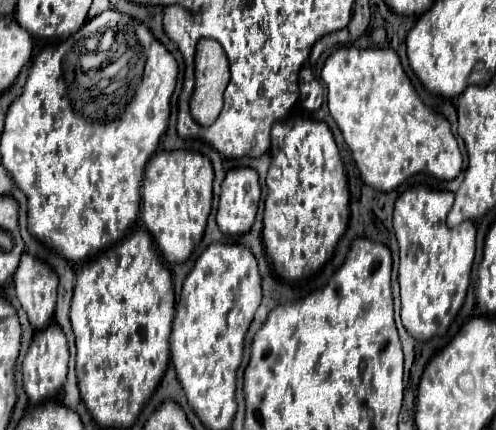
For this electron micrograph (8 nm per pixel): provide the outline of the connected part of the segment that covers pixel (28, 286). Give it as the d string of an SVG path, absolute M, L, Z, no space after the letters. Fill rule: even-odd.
M24 254L20 266L14 274L16 296L28 314L30 324L40 330L52 320L56 306L56 272L32 254Z

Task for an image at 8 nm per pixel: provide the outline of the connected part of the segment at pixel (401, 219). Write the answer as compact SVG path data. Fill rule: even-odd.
M426 184L408 188L394 208L394 232L400 246L400 296L402 296L402 324L416 340L430 340L432 336L446 334L450 322L464 304L466 290L470 286L470 272L476 252L476 226L472 222L462 222L454 230L446 226L446 214L452 208L455 195L448 190L434 190Z

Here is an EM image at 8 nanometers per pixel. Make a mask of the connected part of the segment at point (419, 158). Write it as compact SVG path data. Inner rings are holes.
M353 46L338 48L338 50L326 60L326 64L324 64L324 68L322 68L322 80L324 80L326 86L328 86L328 108L330 108L330 116L334 118L334 122L338 124L338 128L342 130L342 136L344 136L344 140L346 140L350 152L352 152L352 158L354 158L354 162L356 162L356 166L358 166L358 170L360 170L360 176L362 176L362 180L364 180L368 186L372 186L374 190L380 190L380 192L392 192L392 190L398 188L410 174L416 174L416 172L422 172L422 170L434 174L434 176L440 178L440 180L454 180L454 178L460 174L460 170L462 170L462 152L460 152L460 148L458 148L456 138L452 136L450 122L448 122L442 114L434 112L432 108L428 108L428 106L420 100L420 96L416 94L414 86L412 86L410 80L406 78L404 70L402 70L402 66L400 66L400 58L398 58L398 54L396 54L394 50L378 47L360 49Z

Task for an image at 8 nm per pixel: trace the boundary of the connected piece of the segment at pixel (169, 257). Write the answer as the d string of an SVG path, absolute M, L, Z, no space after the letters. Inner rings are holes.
M162 150L148 160L142 180L142 220L166 262L184 262L202 240L212 210L212 184L212 162L200 152Z

